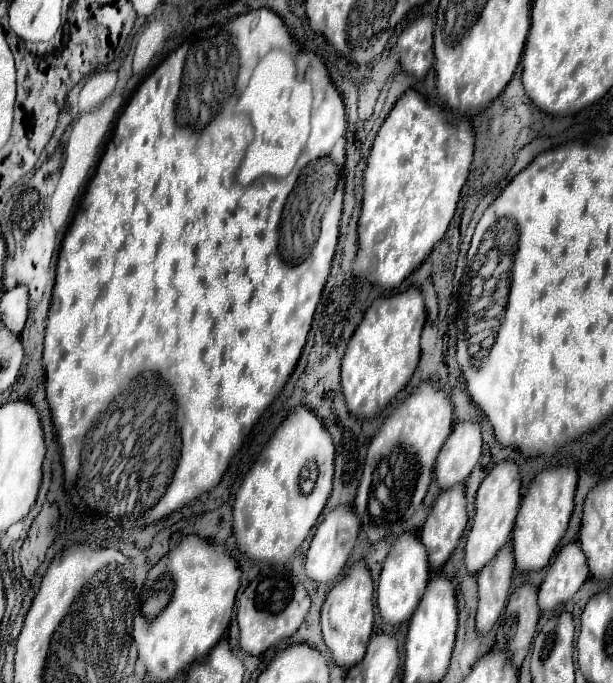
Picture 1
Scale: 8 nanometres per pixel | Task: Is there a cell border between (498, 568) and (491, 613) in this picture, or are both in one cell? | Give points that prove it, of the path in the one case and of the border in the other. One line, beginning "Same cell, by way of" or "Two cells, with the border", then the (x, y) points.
Same cell, by way of (493, 591)

